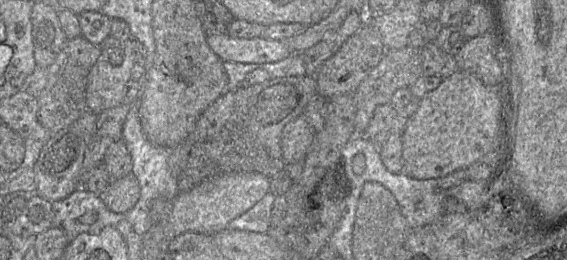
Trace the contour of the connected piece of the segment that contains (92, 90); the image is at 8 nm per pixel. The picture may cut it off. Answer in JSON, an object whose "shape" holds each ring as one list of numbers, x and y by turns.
{"shape":[[135,39,124,42,125,56,122,64,115,66,104,57,100,58,87,79,87,110,100,114,102,111,124,104,126,87,135,64]]}

